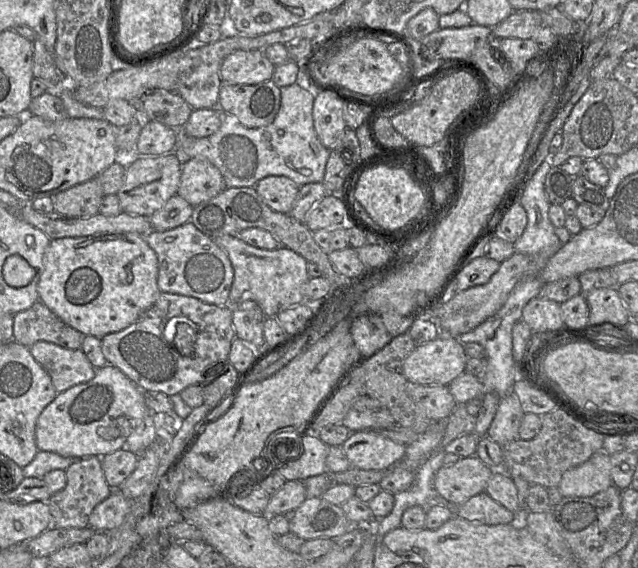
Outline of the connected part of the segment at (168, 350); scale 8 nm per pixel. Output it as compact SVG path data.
M160 292L154 304L133 324L101 338L101 348L107 364L122 371L144 392L161 392L170 397L180 394L188 386L200 384L208 366L228 361L235 337L230 305L216 306L191 296Z

